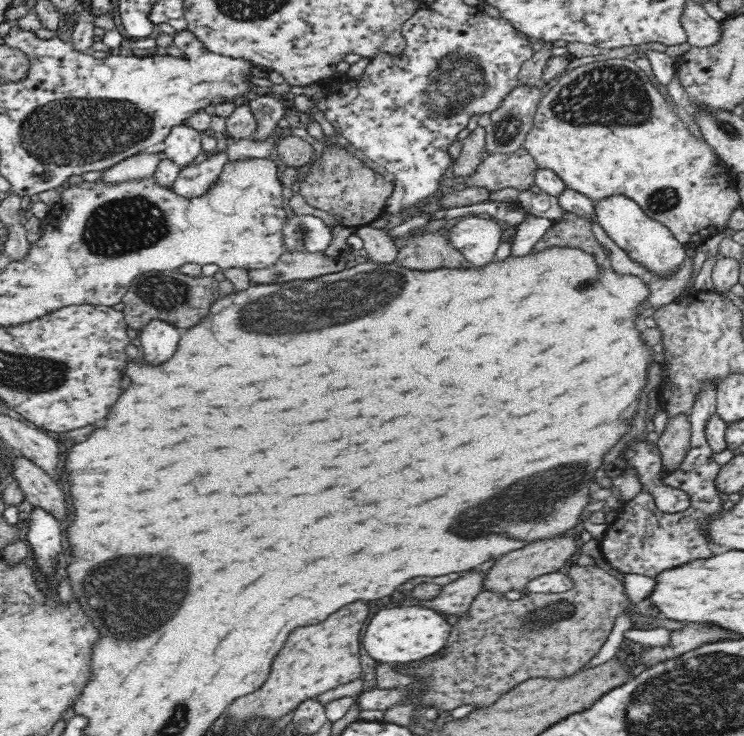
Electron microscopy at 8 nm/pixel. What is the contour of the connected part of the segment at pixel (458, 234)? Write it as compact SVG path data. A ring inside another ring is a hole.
M466 216L447 234L449 243L471 264L482 268L495 260L495 252L505 238L506 227L487 216Z

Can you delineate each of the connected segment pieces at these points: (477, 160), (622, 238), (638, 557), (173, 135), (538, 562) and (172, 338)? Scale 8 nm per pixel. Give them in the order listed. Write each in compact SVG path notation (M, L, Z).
M477 126L469 136L463 140L462 152L453 164L450 166L449 174L451 176L464 176L471 175L484 160L485 157L485 143L486 131L484 127Z
M608 196L594 201L597 222L608 236L627 252L638 264L643 264L655 276L666 278L678 268L687 265L686 246L656 219L650 218L631 198L627 196Z
M706 381L703 386L688 414L692 436L687 455L678 470L671 472L662 481L662 484L683 490L689 496L689 506L686 510L675 513L660 511L653 496L642 490L630 502L625 502L617 510L617 517L608 524L608 532L599 542L601 556L613 570L656 578L662 571L712 556L705 526L710 517L722 510L721 499L714 484L720 465L713 459L714 451L707 441L704 429L706 421L717 410L717 387L712 386L710 381Z
M185 121L171 129L170 135L165 139L164 155L181 169L188 168L201 149L202 136L197 130L188 127Z
M564 533L556 535L554 538L532 541L525 547L507 552L496 559L494 565L484 576L484 582L482 582L484 583L484 589L498 594L506 594L509 590L518 590L525 593L527 584L531 580L534 580L537 576L558 571L572 558L572 554L576 554L576 550L578 550L576 539L572 536L565 536Z
M152 319L138 332L144 349L144 360L150 364L168 360L176 352L180 334L182 331L176 325Z

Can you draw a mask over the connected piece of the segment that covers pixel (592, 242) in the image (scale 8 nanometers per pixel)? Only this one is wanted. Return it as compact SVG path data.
M565 211L564 221L552 223L546 236L541 238L531 249L531 252L542 252L546 248L579 248L594 256L600 265L606 265L608 253L594 237L591 223L572 212Z

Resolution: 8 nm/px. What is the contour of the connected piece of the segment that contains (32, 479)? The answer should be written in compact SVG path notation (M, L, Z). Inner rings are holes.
M16 455L12 461L12 477L17 480L25 498L34 507L46 510L58 520L68 516L68 504L58 483L34 461L26 459L24 455Z

